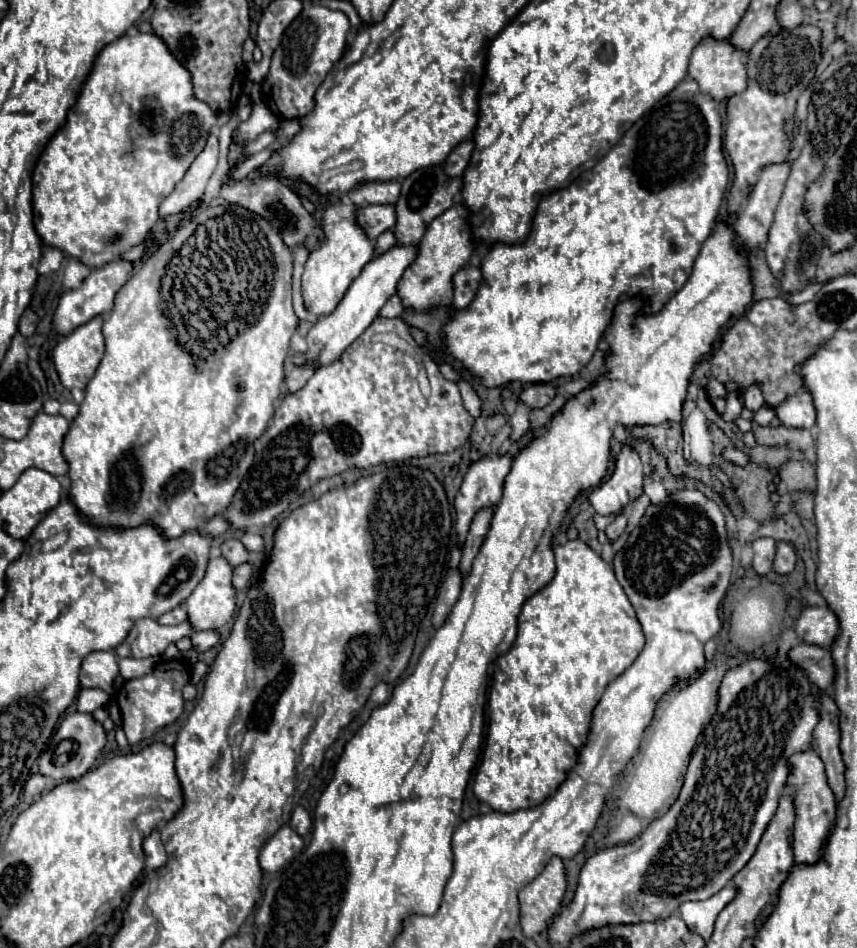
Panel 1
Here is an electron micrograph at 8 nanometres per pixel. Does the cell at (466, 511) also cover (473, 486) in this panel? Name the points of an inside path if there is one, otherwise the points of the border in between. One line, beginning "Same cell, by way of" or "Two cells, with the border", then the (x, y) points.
Same cell, by way of (470, 499)

